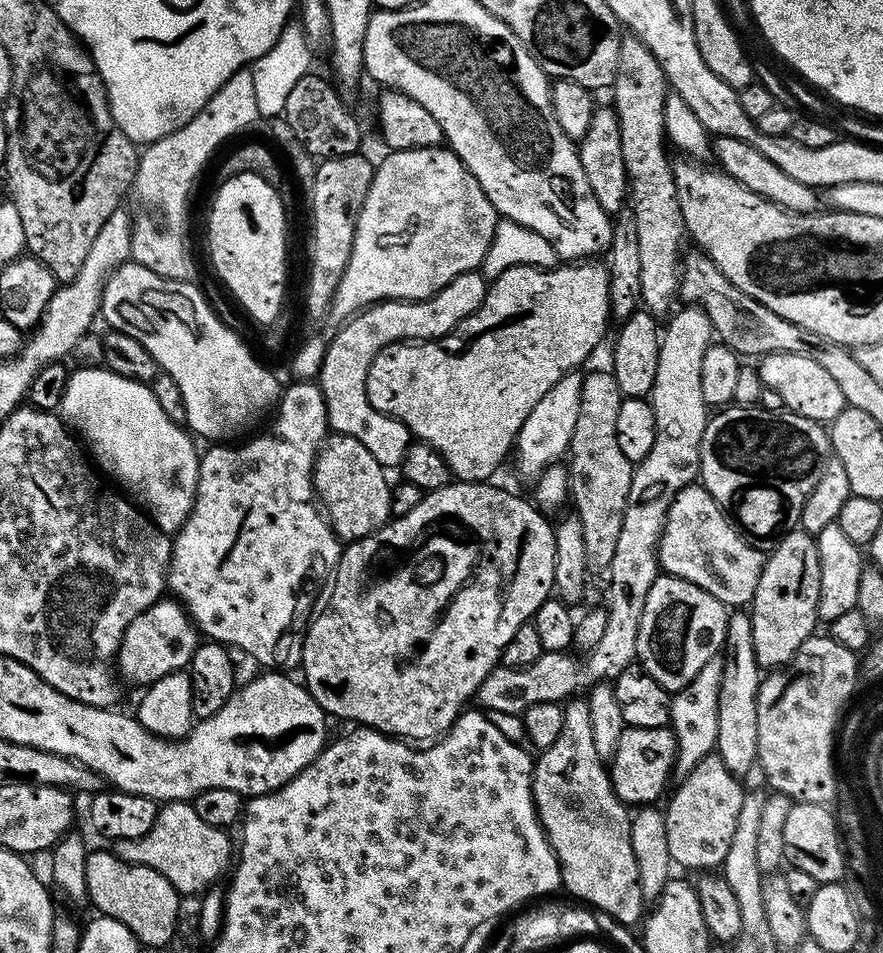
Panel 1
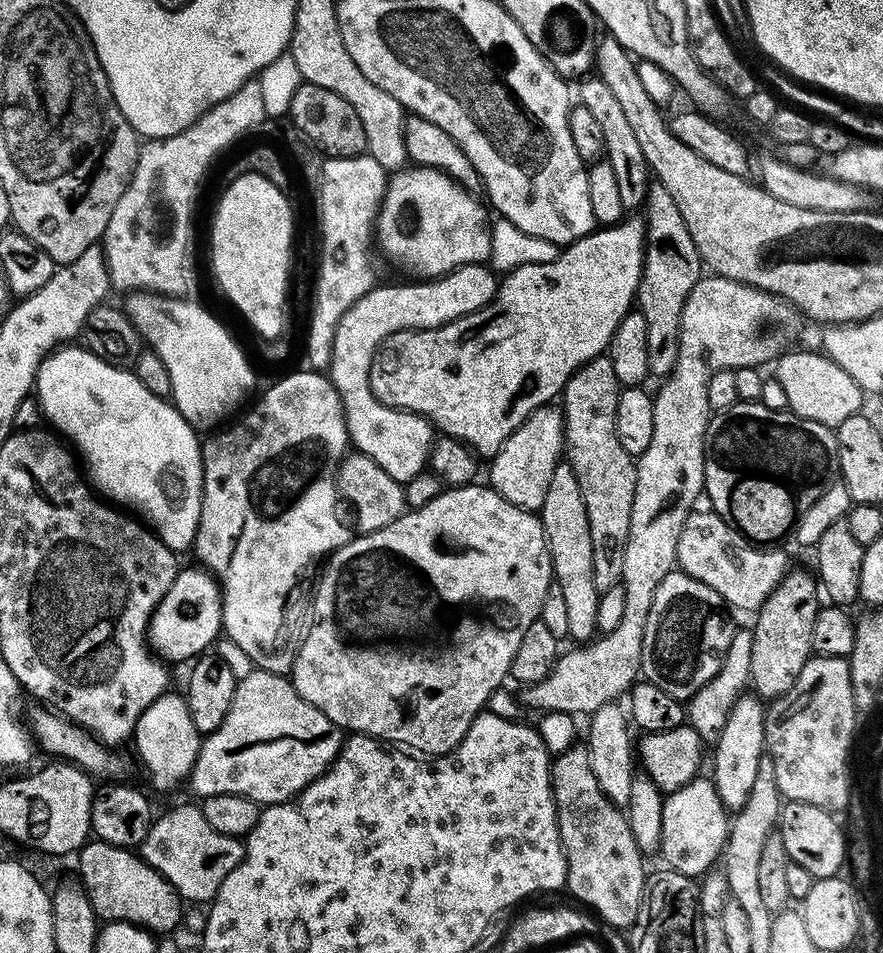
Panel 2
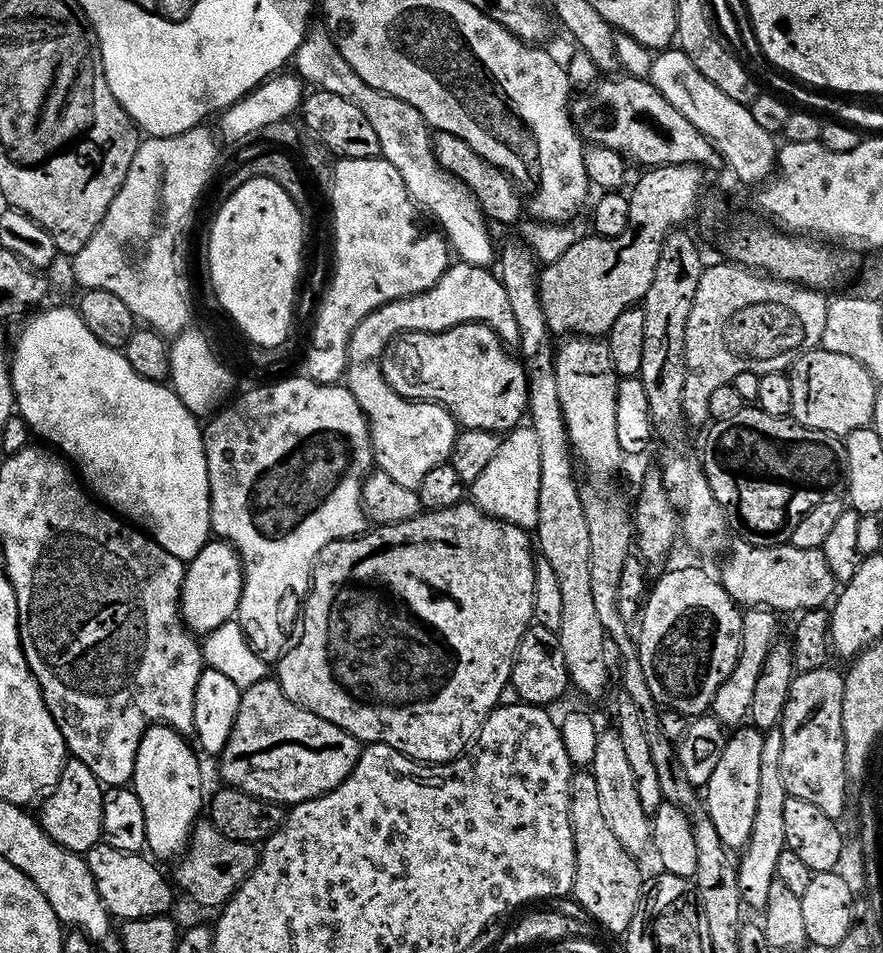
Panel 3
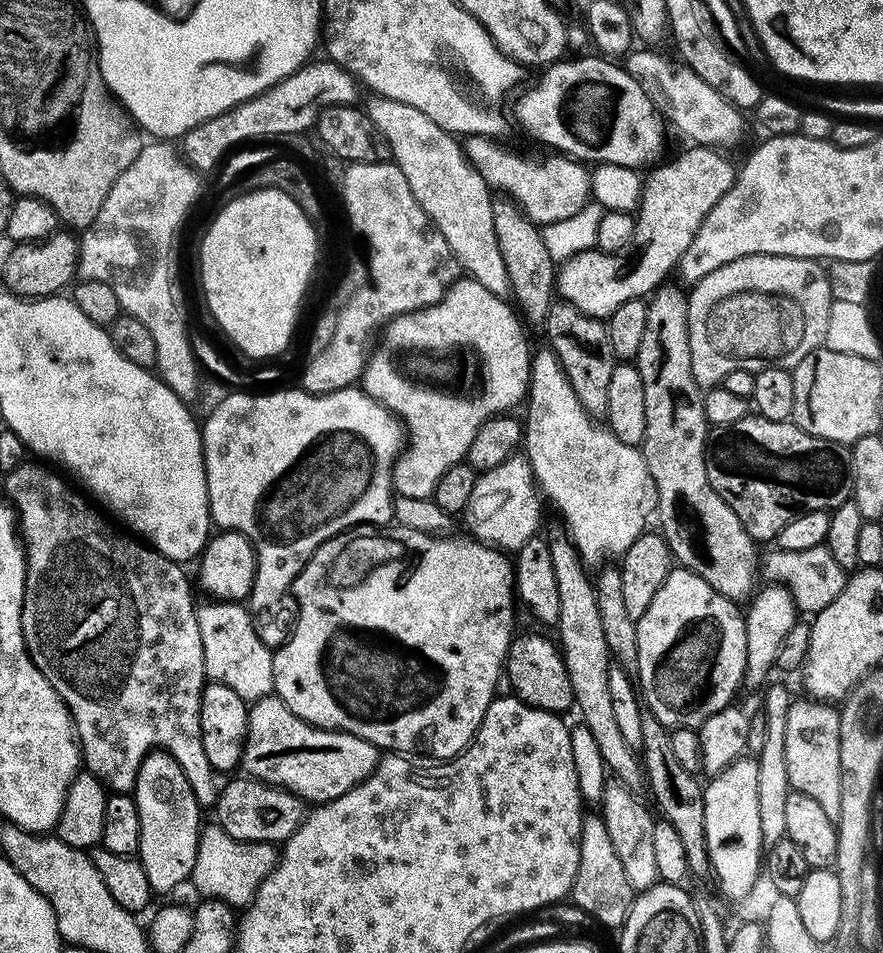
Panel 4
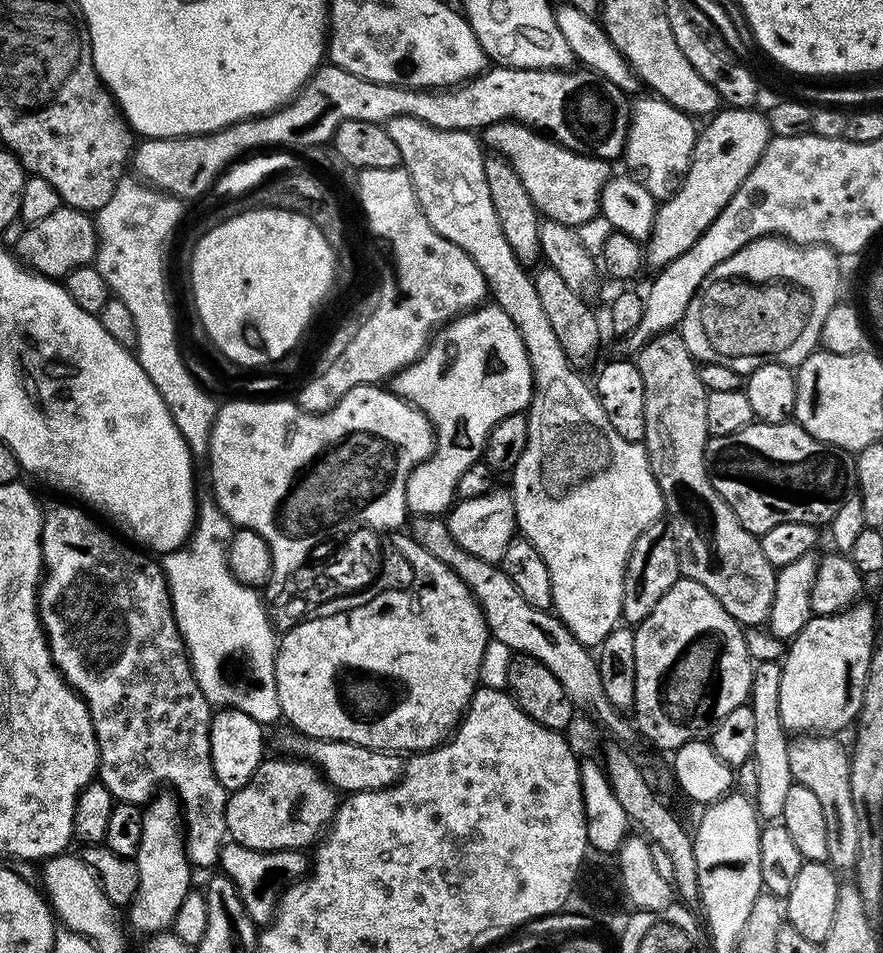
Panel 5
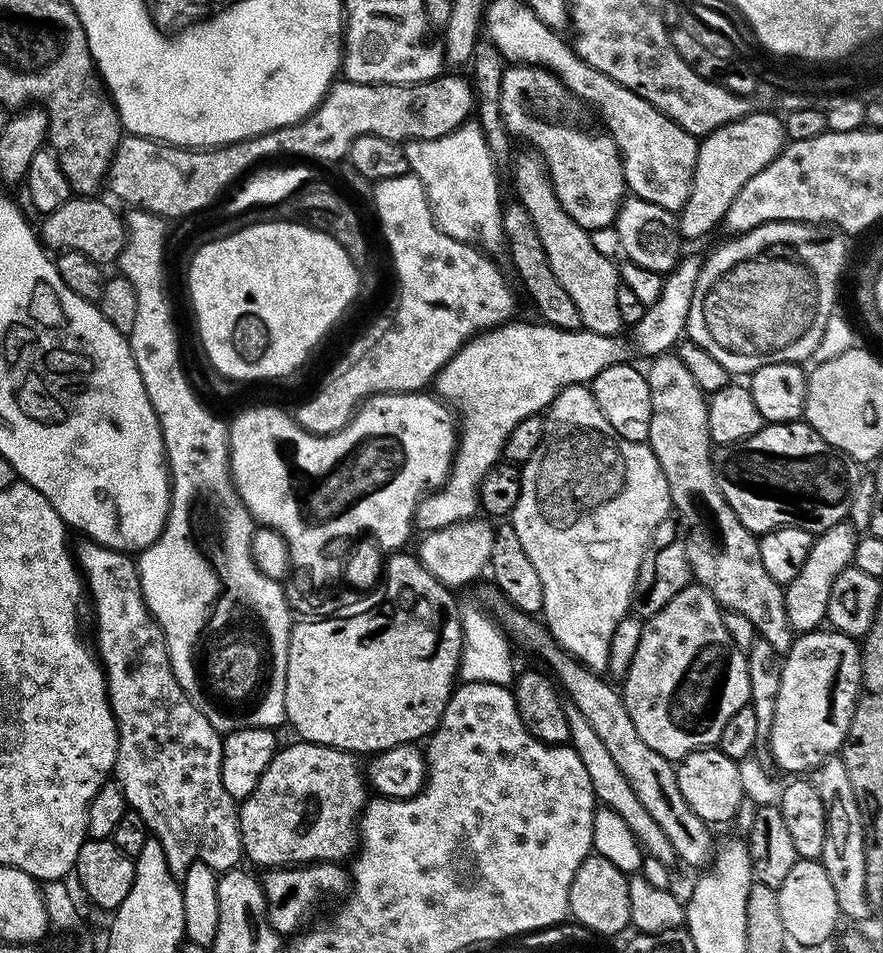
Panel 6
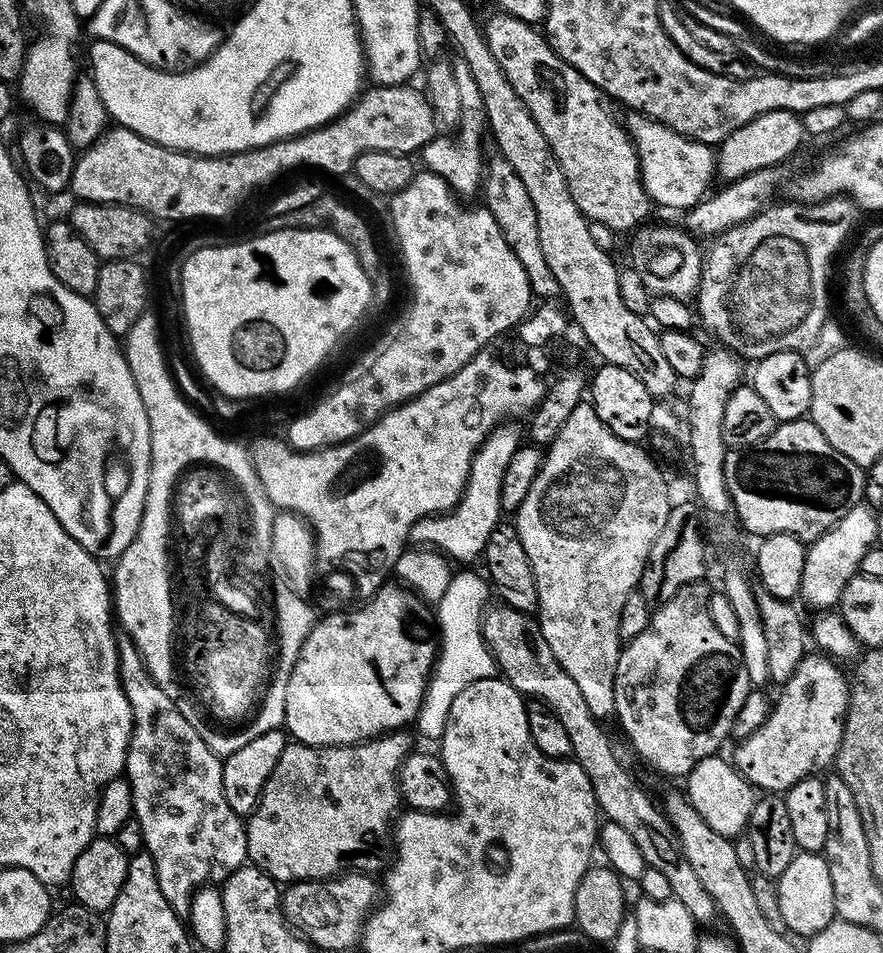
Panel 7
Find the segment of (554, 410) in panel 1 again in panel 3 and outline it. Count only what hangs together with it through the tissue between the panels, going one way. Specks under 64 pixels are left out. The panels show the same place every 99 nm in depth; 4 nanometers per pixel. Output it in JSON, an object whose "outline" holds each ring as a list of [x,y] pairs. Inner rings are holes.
{"outline":[[[517,426],[501,439],[492,461],[478,474],[470,486],[471,503],[477,504],[482,511],[495,520],[505,520],[525,530],[535,529],[538,522],[538,482],[542,478],[542,453],[538,446],[538,434],[531,426]]]}

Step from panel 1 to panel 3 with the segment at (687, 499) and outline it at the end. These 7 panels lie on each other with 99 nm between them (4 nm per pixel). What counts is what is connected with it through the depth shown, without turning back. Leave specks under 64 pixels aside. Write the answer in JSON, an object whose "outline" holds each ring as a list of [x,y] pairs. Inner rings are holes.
{"outline":[[[790,542],[772,544],[769,548],[745,543],[739,547],[729,554],[728,564],[718,571],[720,584],[737,605],[796,614],[805,609],[824,608],[833,599],[838,582],[830,574],[830,566],[826,566],[826,558],[819,548],[802,550]]]}

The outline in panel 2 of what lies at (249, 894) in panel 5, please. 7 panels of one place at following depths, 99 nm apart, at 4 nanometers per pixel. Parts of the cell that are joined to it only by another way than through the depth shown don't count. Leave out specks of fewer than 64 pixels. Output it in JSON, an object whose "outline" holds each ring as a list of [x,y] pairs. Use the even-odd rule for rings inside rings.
{"outline":[[[195,803],[180,804],[161,816],[159,813],[153,819],[152,829],[140,843],[138,855],[168,879],[181,901],[193,900],[194,903],[203,905],[214,899],[226,874],[230,874],[230,870],[234,870],[234,866],[242,862],[244,840],[218,834],[218,830],[213,830],[206,818],[202,818],[202,810]]]}

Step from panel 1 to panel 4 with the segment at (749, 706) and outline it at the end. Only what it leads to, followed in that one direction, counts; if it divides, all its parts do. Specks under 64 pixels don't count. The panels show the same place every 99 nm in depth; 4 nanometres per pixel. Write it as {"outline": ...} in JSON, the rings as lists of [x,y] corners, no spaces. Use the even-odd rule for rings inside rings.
{"outline":[[[741,758],[704,784],[706,850],[711,875],[728,900],[744,900],[762,876],[766,845],[758,815],[758,766],[755,759]]]}

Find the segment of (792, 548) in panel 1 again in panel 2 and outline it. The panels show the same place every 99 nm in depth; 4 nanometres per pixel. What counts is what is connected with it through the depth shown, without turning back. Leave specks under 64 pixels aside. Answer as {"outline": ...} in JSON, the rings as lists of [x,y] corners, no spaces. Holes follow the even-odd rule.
{"outline":[[[793,569],[767,596],[766,602],[757,609],[756,622],[752,624],[754,638],[750,658],[753,691],[764,700],[773,700],[790,690],[794,679],[813,653],[812,632],[820,609],[818,584],[809,572]],[[817,592],[817,594],[816,594]]]}

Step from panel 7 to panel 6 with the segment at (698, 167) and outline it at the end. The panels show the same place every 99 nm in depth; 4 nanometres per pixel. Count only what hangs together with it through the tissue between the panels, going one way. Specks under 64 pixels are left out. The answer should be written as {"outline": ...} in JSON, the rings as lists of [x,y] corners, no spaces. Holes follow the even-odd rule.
{"outline":[[[556,48],[546,49],[544,57],[538,60],[539,67],[556,73],[577,101],[585,100],[600,111],[601,118],[608,123],[607,135],[618,146],[620,158],[624,162],[627,191],[638,199],[662,206],[672,213],[679,213],[690,198],[700,149],[697,137],[682,130],[682,126],[666,118],[666,114],[650,106],[646,98],[638,98],[634,90],[626,90],[626,86],[614,82],[614,78],[594,70],[594,66],[586,63],[575,48],[565,48],[564,56]]]}

